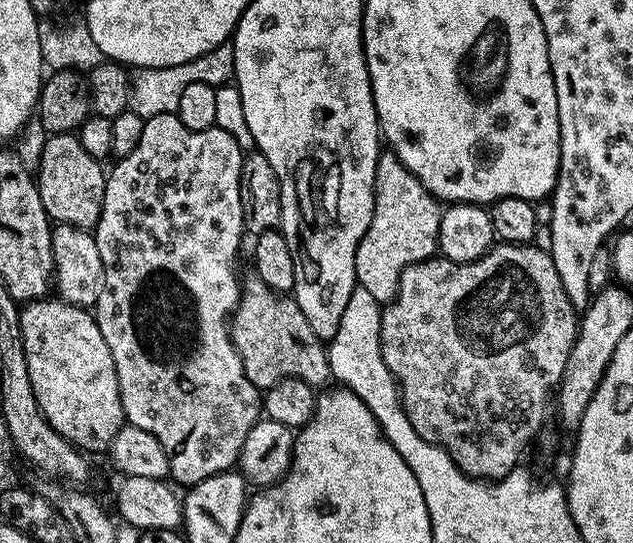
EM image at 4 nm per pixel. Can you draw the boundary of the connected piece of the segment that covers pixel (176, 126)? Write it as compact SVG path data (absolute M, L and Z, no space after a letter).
M162 112L153 118L143 121L143 129L141 130L141 142L137 142L137 146L133 146L133 150L127 156L118 157L114 161L115 165L109 168L107 172L107 185L105 186L105 202L101 206L101 218L95 223L93 235L97 242L97 254L101 254L103 259L103 293L99 296L99 301L93 305L93 315L97 326L101 330L101 338L105 338L105 346L109 346L109 354L113 354L113 366L117 370L117 382L121 390L121 404L123 406L123 415L126 423L137 426L141 430L149 430L149 434L153 434L153 438L157 438L157 442L161 442L161 446L167 455L169 462L169 476L176 485L190 486L201 482L205 478L213 478L213 474L218 472L230 472L239 463L239 455L241 454L241 446L245 446L245 438L249 435L249 430L253 430L253 426L261 419L261 392L253 386L253 382L249 382L249 378L245 376L245 366L241 366L241 358L237 354L237 350L231 341L230 319L235 315L235 308L239 305L241 295L241 279L235 271L239 268L239 247L243 244L243 236L245 237L245 229L243 227L243 207L241 206L241 166L245 155L244 148L238 144L237 139L232 134L227 134L225 130L213 127L205 130L189 130L179 121L178 115L174 112Z

